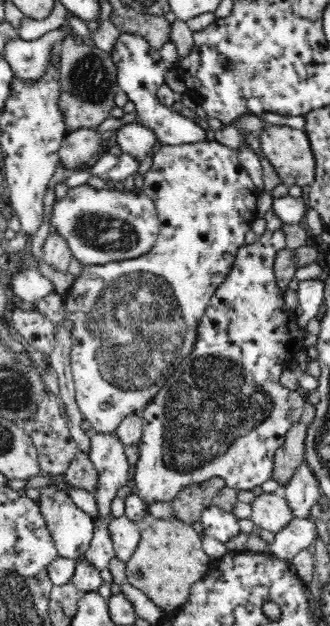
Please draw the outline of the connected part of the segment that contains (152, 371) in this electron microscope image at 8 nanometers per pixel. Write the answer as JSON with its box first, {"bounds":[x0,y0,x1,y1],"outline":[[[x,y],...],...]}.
{"bounds":[64,139,260,435],"outline":[[[215,139],[188,142],[188,144],[160,145],[152,156],[152,165],[143,176],[143,180],[142,191],[155,204],[156,215],[158,215],[158,221],[160,222],[159,236],[152,250],[136,259],[84,266],[81,274],[75,278],[72,286],[64,294],[64,305],[66,306],[64,320],[72,322],[71,327],[68,328],[68,337],[70,337],[70,352],[68,354],[72,383],[74,383],[74,400],[78,409],[80,409],[80,413],[82,413],[83,419],[89,422],[88,426],[90,426],[92,433],[114,435],[124,418],[131,414],[142,416],[147,404],[166,384],[170,373],[190,356],[197,341],[200,319],[205,315],[212,296],[232,271],[238,250],[245,246],[245,234],[250,230],[252,223],[257,220],[256,200],[258,200],[260,191],[256,189],[249,172],[239,161],[237,151]]]}

